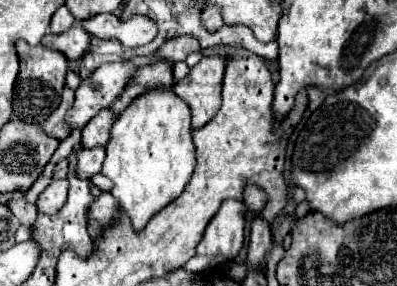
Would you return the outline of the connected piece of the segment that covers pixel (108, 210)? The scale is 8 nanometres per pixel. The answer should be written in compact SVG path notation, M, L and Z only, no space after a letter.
M102 192L96 202L88 208L88 234L94 238L102 232L106 224L110 224L116 216L118 202L110 192Z

